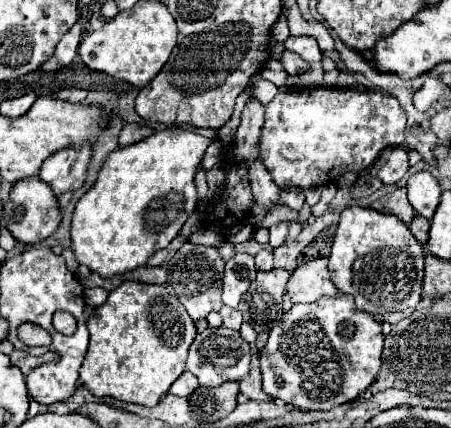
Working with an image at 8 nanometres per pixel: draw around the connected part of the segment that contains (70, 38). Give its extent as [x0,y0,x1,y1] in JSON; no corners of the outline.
[55,23,81,65]

